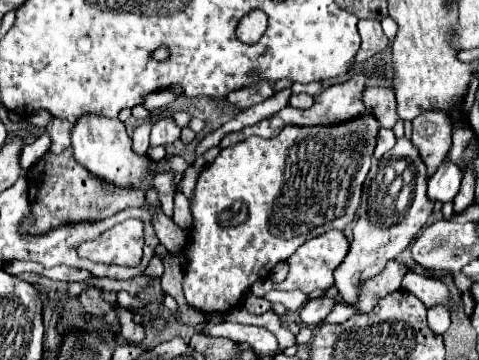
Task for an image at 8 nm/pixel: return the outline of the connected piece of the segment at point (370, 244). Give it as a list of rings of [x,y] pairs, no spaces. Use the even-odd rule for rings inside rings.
[[[400,138],[396,146],[380,160],[374,160],[374,166],[364,180],[362,202],[352,224],[354,240],[350,242],[350,250],[342,264],[334,270],[334,286],[348,304],[354,304],[358,300],[358,284],[378,274],[388,260],[394,260],[400,252],[404,252],[426,224],[434,208],[432,200],[426,196],[426,180],[426,164],[422,162],[418,148],[406,138]],[[398,162],[406,164],[406,180],[402,176],[396,176],[392,182],[386,184],[386,166]]]

